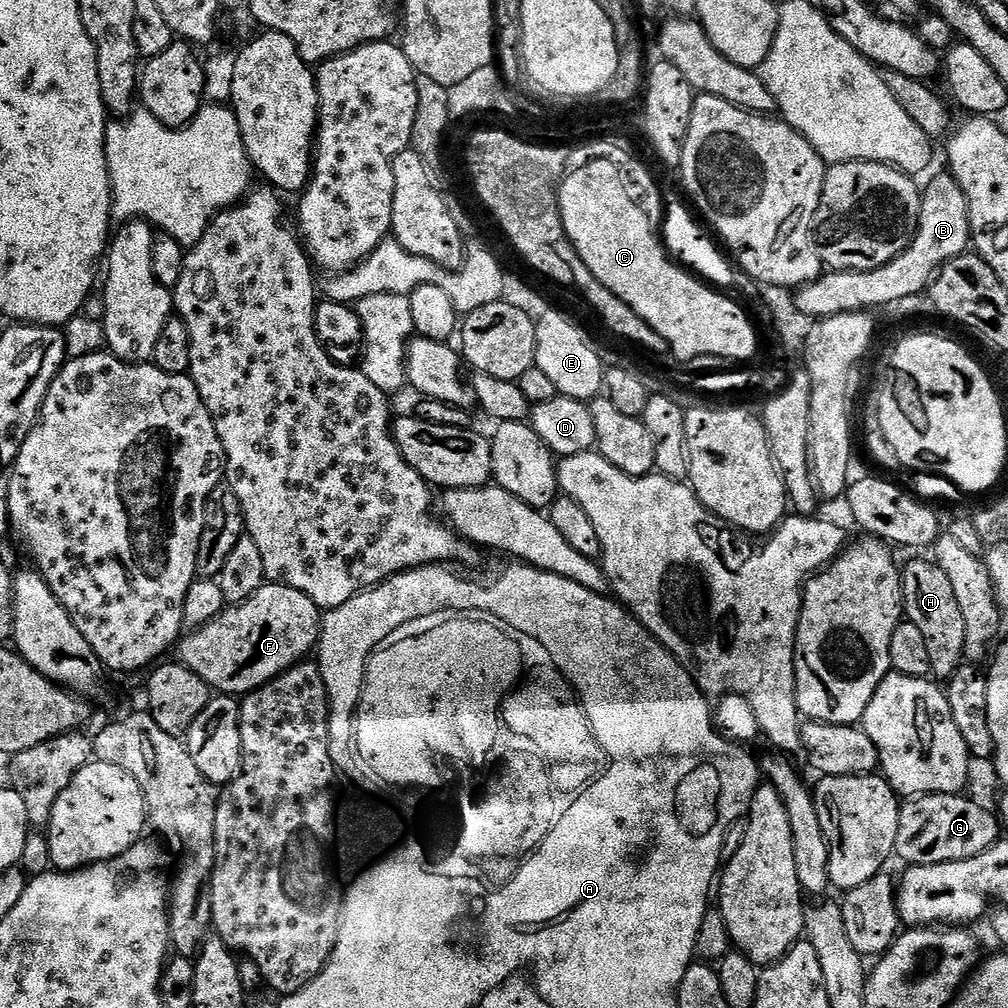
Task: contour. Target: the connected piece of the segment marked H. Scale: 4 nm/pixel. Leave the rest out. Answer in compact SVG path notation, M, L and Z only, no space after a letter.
M912 560L902 568L904 586L905 617L909 623L918 626L929 651L931 673L940 680L953 675L965 659L964 616L955 602L954 589L946 572L936 563L926 560Z

